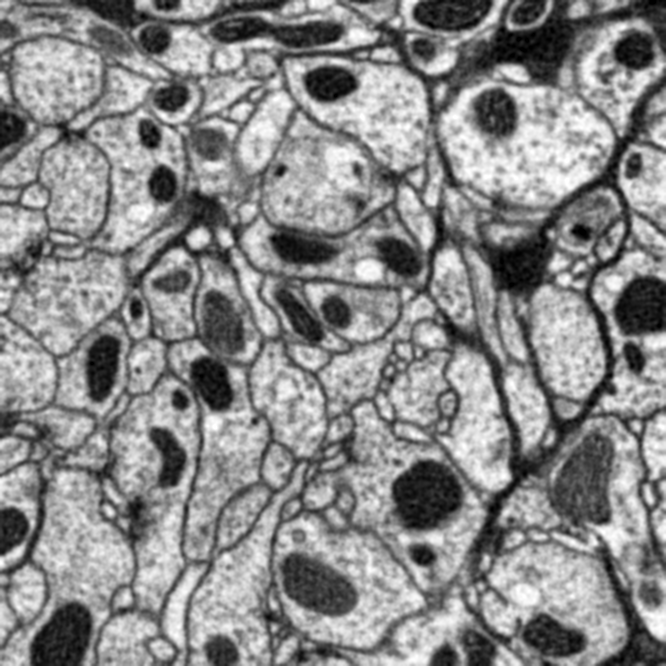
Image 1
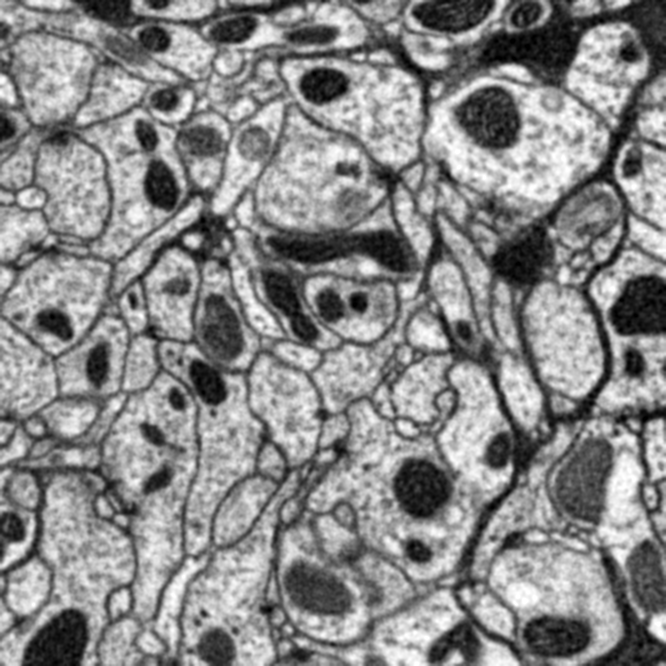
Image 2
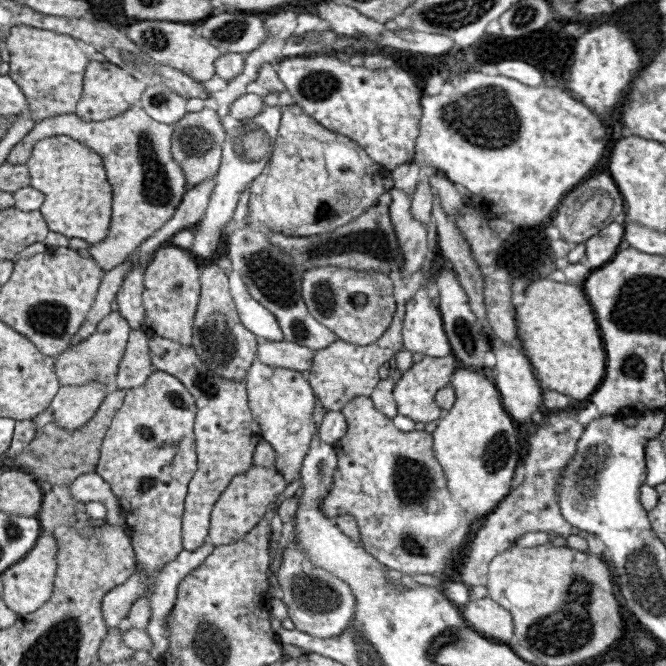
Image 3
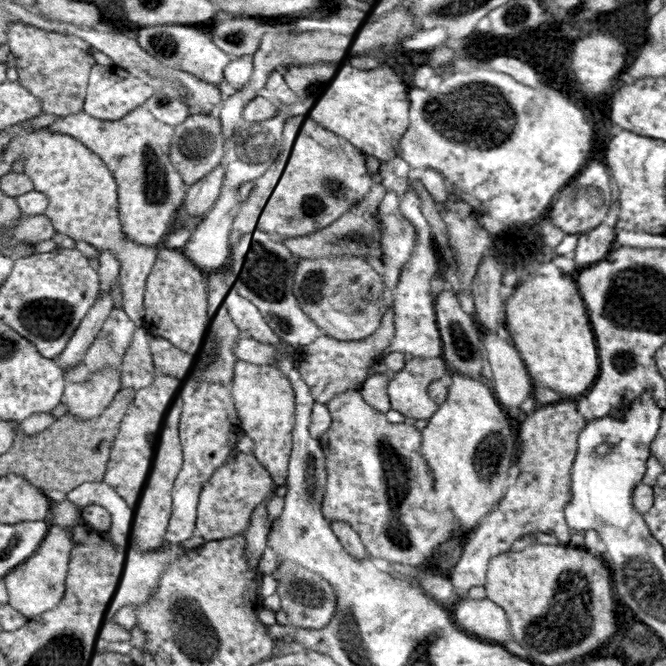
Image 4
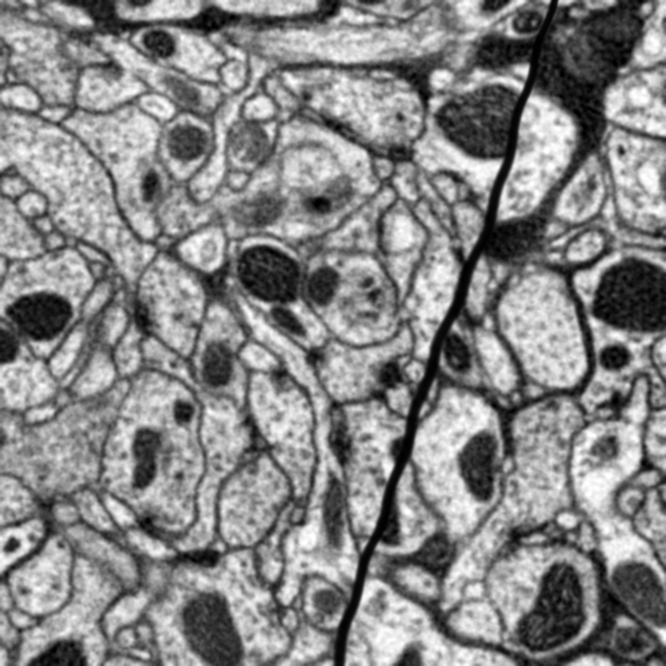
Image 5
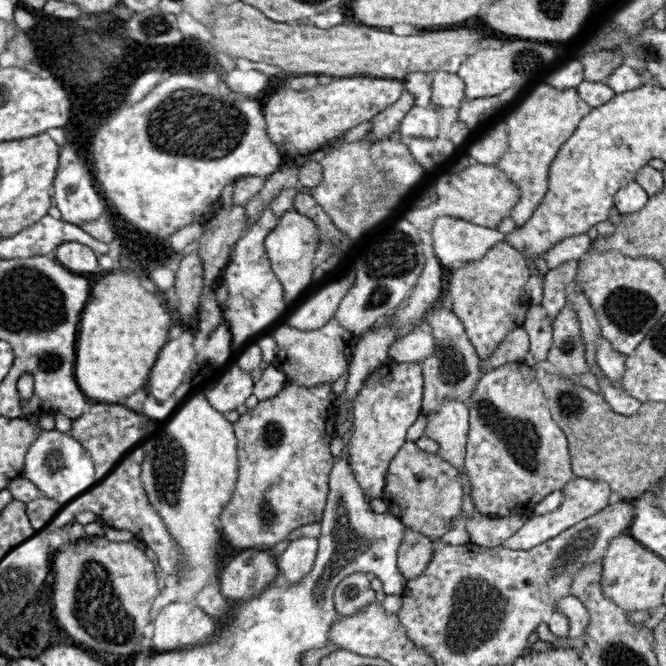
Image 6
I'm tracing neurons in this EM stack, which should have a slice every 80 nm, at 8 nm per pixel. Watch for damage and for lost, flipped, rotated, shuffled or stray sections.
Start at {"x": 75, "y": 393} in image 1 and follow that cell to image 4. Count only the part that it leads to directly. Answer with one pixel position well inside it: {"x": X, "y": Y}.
{"x": 118, "y": 329}

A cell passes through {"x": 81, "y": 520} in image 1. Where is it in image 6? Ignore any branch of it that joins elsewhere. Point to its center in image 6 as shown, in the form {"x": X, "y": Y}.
{"x": 620, "y": 657}

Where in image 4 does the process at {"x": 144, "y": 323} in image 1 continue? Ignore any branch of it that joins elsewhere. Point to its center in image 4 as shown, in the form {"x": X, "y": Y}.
{"x": 83, "y": 205}

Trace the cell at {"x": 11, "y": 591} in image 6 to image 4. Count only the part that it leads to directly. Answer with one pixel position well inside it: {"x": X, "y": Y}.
{"x": 612, "y": 453}

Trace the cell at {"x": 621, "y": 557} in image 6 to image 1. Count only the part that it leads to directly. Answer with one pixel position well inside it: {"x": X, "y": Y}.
{"x": 27, "y": 592}

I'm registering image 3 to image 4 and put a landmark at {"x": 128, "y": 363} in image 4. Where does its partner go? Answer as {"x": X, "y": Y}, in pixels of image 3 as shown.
{"x": 120, "y": 360}

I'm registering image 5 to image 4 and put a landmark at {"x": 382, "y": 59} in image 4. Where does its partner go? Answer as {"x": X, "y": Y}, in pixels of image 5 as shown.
{"x": 402, "y": 66}

